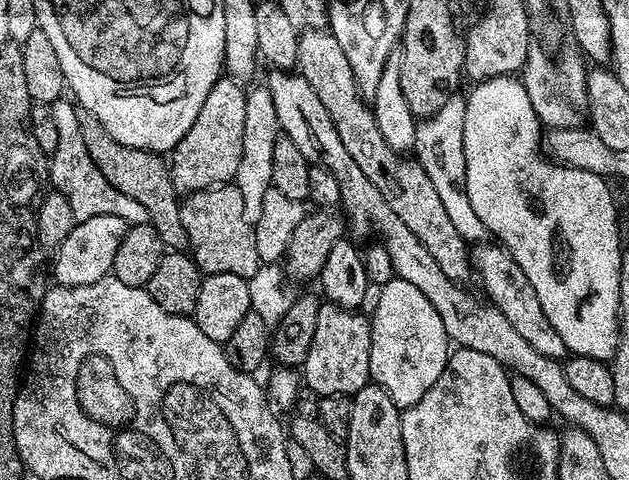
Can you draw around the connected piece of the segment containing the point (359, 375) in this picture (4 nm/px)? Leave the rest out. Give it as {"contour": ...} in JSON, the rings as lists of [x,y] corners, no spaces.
{"contour":[[[327,301],[321,302],[318,309],[318,326],[314,328],[314,342],[310,344],[310,353],[306,353],[306,361],[302,368],[302,379],[310,389],[316,391],[317,396],[322,395],[355,395],[358,389],[362,389],[370,382],[370,345],[372,344],[372,325],[367,314],[361,313],[359,310],[350,307],[340,307],[336,303]]]}

